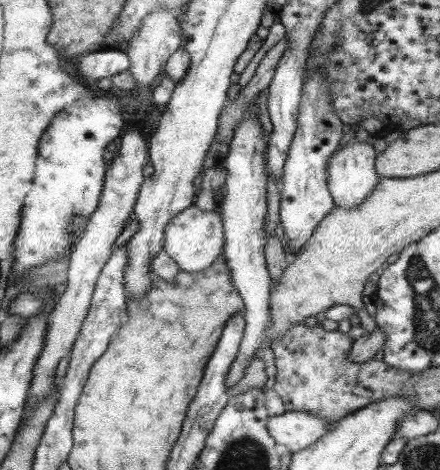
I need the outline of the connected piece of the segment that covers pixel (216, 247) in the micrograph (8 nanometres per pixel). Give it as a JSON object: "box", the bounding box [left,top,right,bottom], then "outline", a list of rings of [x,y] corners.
{"box":[163,205,225,272],"outline":[[[196,205],[186,208],[184,211],[170,220],[165,229],[165,246],[163,250],[170,256],[170,259],[179,265],[183,272],[204,272],[210,267],[224,252],[225,228],[224,218],[220,216],[218,210],[202,211]]]}

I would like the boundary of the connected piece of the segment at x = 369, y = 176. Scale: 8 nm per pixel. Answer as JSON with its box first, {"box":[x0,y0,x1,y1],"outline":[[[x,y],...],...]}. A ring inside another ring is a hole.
{"box":[327,139,381,210],"outline":[[[352,139],[344,147],[338,147],[338,150],[333,152],[329,160],[327,184],[329,185],[329,192],[333,196],[335,207],[351,210],[364,204],[381,180],[376,168],[376,150],[370,146],[370,140]]]}

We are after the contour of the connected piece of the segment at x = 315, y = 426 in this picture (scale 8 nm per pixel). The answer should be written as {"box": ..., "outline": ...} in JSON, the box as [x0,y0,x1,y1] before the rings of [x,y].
{"box":[269,412,334,454],"outline":[[[285,412],[270,417],[269,432],[278,444],[284,444],[288,452],[294,454],[313,446],[330,427],[334,427],[334,423],[334,420],[324,420],[312,412]]]}

